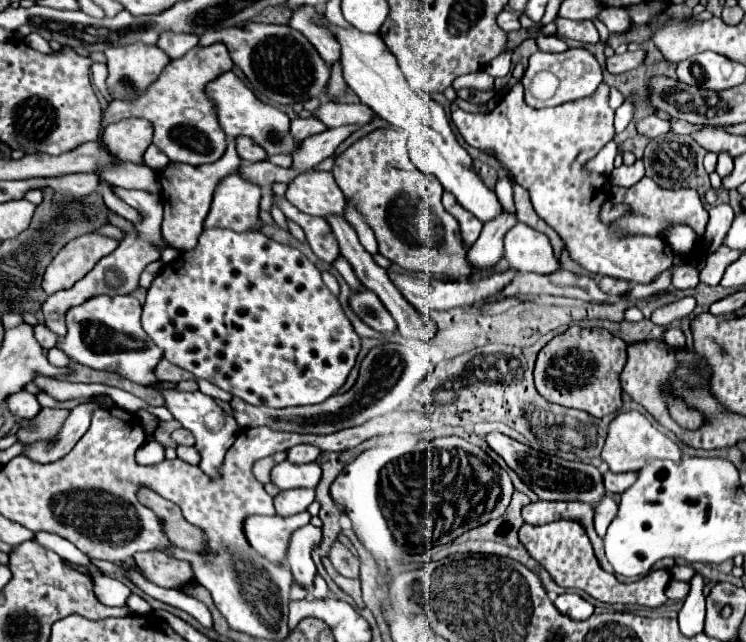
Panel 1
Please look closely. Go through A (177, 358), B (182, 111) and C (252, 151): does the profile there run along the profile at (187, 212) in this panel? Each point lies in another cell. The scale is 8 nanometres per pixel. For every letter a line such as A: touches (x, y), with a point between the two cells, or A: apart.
A: touches (197, 242)
B: touches (204, 163)
C: touches (237, 151)

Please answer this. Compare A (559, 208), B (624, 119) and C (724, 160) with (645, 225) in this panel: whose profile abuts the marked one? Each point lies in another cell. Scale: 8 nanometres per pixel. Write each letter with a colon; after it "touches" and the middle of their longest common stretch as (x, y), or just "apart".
A: touches (633, 232)
B: apart
C: apart

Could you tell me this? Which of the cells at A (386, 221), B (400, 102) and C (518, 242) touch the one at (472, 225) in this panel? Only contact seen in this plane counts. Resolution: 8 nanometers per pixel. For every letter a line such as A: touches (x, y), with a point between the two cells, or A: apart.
A: touches (455, 219)
B: touches (463, 207)
C: apart

